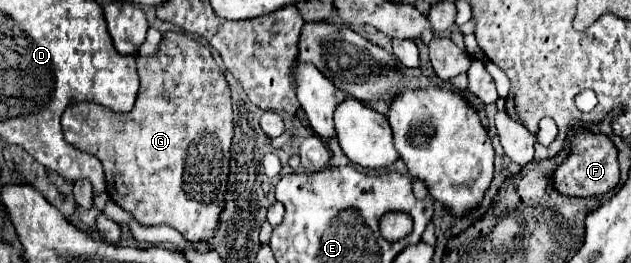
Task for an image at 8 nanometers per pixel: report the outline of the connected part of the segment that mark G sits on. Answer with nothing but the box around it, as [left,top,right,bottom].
[62,31,234,241]

